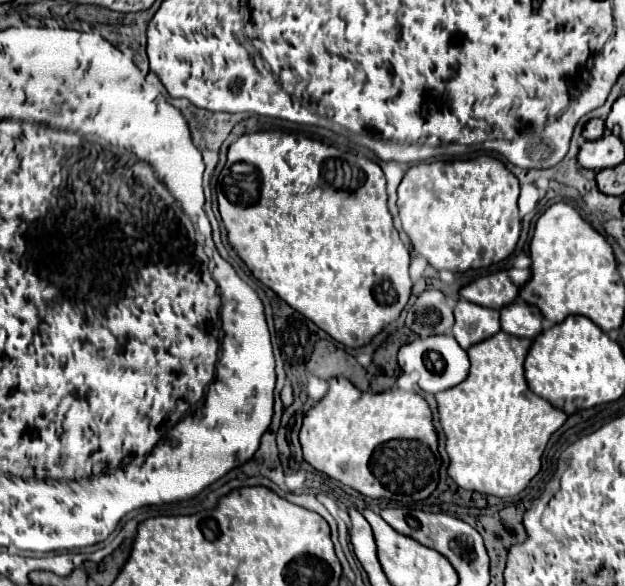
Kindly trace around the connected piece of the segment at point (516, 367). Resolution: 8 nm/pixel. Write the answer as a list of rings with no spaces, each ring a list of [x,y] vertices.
[[[496,333],[494,337],[480,341],[468,349],[470,357],[470,373],[468,379],[460,385],[436,393],[438,415],[442,429],[446,433],[446,451],[450,457],[448,475],[450,479],[470,491],[494,495],[494,497],[510,497],[518,495],[530,479],[540,471],[540,457],[548,443],[548,437],[566,421],[566,413],[554,409],[548,401],[534,395],[524,379],[524,359],[530,349],[528,339],[512,337],[508,333]]]

